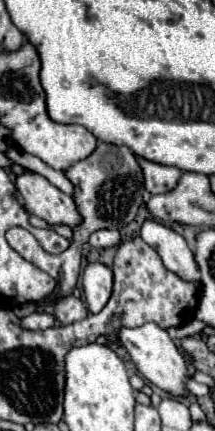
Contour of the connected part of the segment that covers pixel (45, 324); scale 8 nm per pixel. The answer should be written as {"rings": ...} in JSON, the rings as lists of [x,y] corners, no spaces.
{"rings":[[[30,314],[30,316],[26,316],[26,318],[22,318],[20,320],[20,326],[24,328],[24,330],[46,330],[46,328],[50,328],[54,324],[54,316],[52,314]]]}

